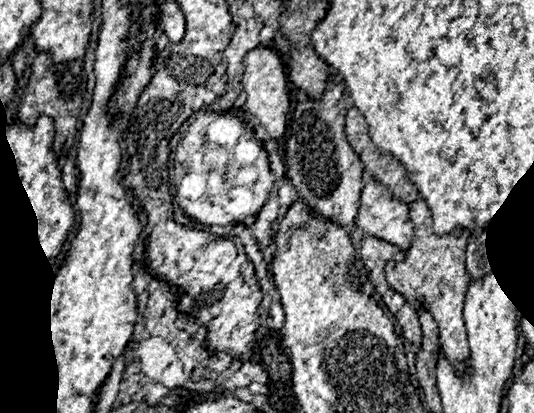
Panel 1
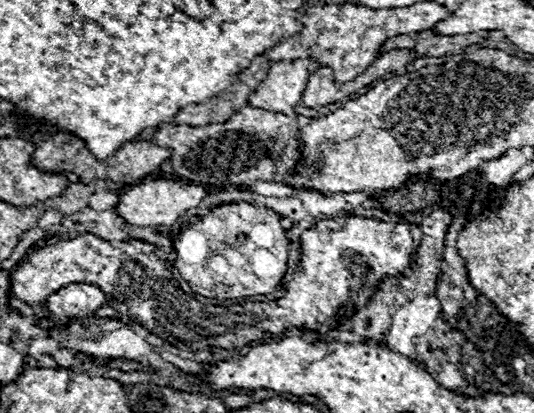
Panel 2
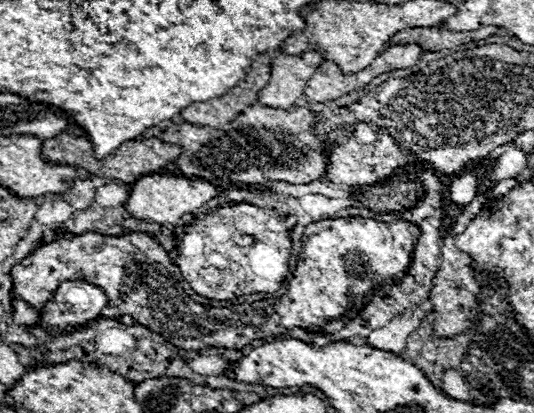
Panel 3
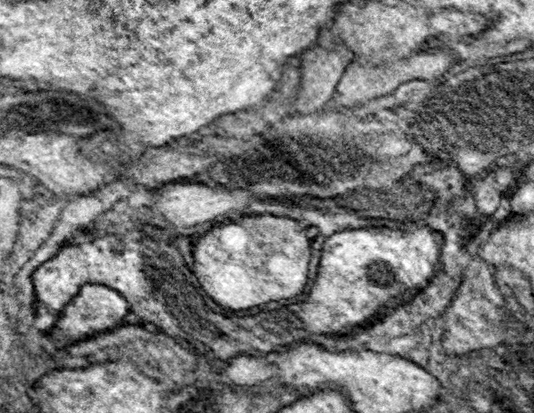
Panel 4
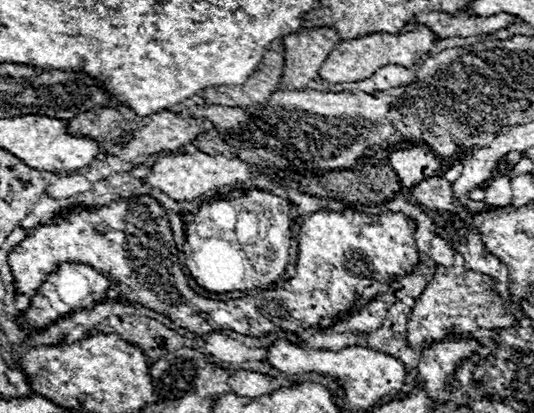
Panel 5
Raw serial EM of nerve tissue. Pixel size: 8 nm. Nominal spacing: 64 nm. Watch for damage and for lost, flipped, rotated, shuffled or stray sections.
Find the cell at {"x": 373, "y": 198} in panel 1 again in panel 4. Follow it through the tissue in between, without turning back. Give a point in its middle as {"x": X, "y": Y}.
{"x": 321, "y": 72}

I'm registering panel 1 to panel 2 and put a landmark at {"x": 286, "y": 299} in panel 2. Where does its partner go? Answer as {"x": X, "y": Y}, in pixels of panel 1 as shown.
{"x": 175, "y": 227}

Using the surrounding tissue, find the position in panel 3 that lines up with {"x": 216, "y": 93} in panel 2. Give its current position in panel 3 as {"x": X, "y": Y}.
{"x": 216, "y": 93}

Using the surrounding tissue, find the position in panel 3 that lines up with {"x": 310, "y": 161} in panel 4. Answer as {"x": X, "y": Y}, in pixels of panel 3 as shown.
{"x": 283, "y": 148}

